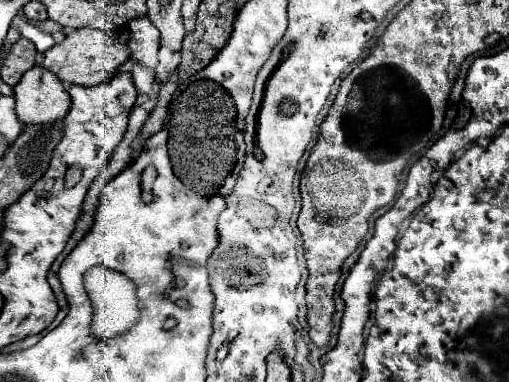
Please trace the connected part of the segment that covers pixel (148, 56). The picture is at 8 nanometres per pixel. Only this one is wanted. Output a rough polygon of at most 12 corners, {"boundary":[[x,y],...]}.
{"boundary":[[147,16],[129,22],[131,58],[157,68],[159,30]]}

